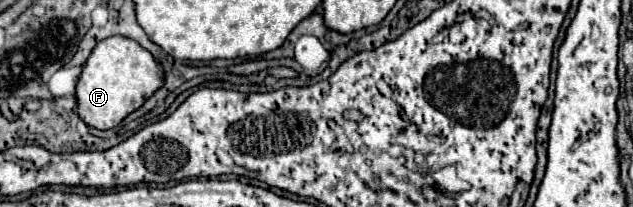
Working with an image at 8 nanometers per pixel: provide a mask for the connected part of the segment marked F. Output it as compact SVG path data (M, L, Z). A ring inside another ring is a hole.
M107 37L91 51L87 61L83 63L81 75L75 85L79 119L95 129L113 129L117 127L129 113L139 109L145 99L149 99L161 85L163 77L157 73L159 63L155 63L149 51L143 51L139 43L123 37Z

